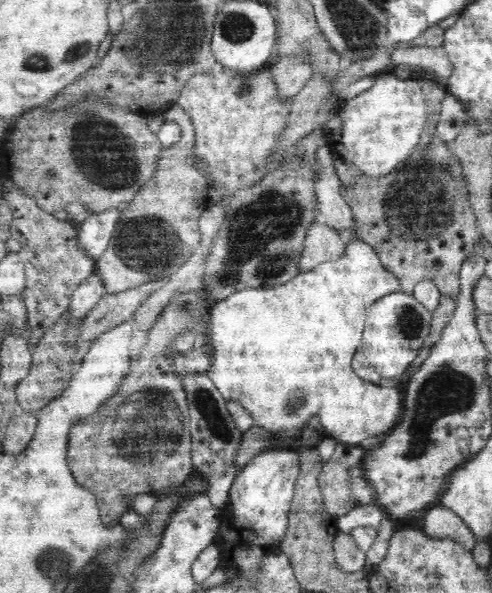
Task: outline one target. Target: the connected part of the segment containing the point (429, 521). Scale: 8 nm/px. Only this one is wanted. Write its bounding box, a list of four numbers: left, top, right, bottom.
[423,504,475,551]

